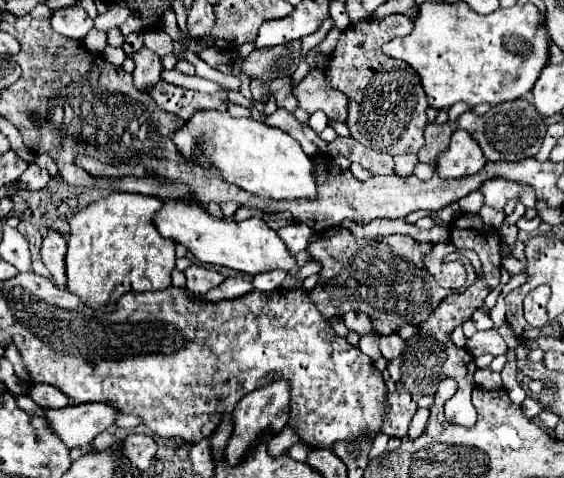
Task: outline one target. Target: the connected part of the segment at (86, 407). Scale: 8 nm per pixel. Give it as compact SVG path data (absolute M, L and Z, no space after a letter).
M28 394L16 396L16 404L26 412L48 416L52 430L64 438L68 448L90 446L94 436L112 426L118 416L118 410L110 404L78 404L60 410L44 410Z

